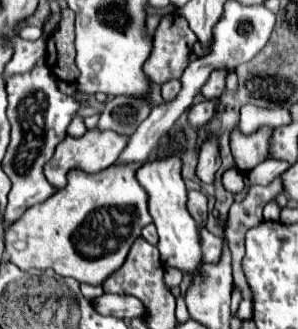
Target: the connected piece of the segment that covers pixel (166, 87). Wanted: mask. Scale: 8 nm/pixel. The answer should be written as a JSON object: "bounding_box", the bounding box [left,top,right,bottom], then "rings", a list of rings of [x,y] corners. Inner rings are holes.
{"bounding_box":[161,79,181,101],"rings":[[[171,79],[171,81],[163,83],[163,85],[161,85],[161,95],[163,95],[163,101],[173,101],[173,99],[175,99],[175,95],[179,93],[179,89],[181,89],[179,79]]]}

